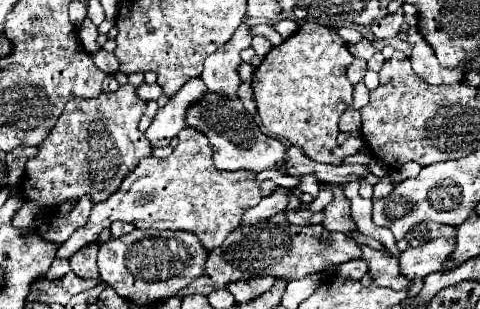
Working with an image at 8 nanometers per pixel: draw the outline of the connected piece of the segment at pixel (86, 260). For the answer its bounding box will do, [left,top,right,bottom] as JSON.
[70,243,100,279]

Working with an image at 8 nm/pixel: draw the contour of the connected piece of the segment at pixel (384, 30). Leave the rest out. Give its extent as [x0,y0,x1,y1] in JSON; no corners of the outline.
[372,9,404,39]

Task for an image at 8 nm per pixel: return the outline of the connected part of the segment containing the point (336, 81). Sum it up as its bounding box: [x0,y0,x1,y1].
[252,21,362,165]

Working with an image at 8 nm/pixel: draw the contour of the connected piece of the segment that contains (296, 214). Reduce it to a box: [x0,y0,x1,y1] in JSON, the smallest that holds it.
[286,209,312,225]

